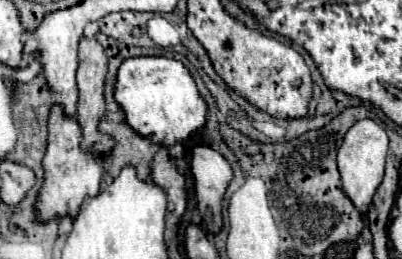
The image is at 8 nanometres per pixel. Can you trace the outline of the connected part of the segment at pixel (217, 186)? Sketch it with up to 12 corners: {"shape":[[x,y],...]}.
{"shape":[[195,147],[191,171],[199,211],[223,227],[221,203],[231,163],[211,147]]}

